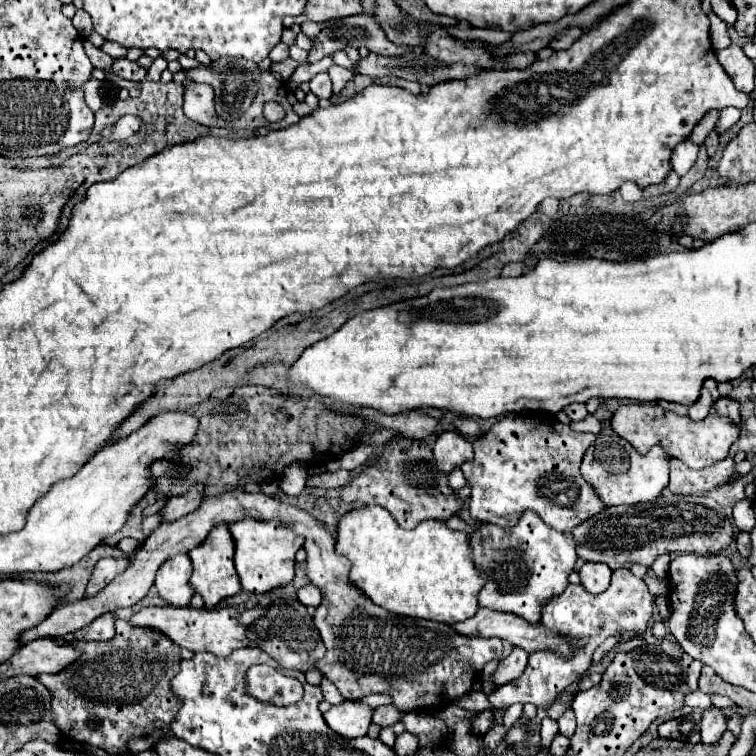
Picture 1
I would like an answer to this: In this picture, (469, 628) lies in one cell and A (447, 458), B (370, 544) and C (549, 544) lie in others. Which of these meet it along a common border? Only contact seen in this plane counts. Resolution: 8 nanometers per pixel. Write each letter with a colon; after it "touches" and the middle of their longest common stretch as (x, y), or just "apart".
A: apart
B: touches (466, 619)
C: touches (510, 613)

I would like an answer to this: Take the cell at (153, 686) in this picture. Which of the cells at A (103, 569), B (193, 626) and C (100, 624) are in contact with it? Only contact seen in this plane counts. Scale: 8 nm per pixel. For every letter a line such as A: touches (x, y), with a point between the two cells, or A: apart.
A: apart
B: touches (156, 631)
C: touches (102, 640)

